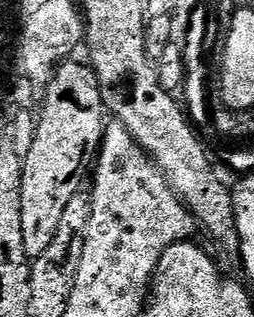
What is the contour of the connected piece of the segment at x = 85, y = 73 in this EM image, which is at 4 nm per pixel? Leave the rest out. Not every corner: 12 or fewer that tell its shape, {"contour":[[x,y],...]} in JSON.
{"contour":[[62,62],[22,163],[24,252],[47,251],[102,144],[89,65]]}

